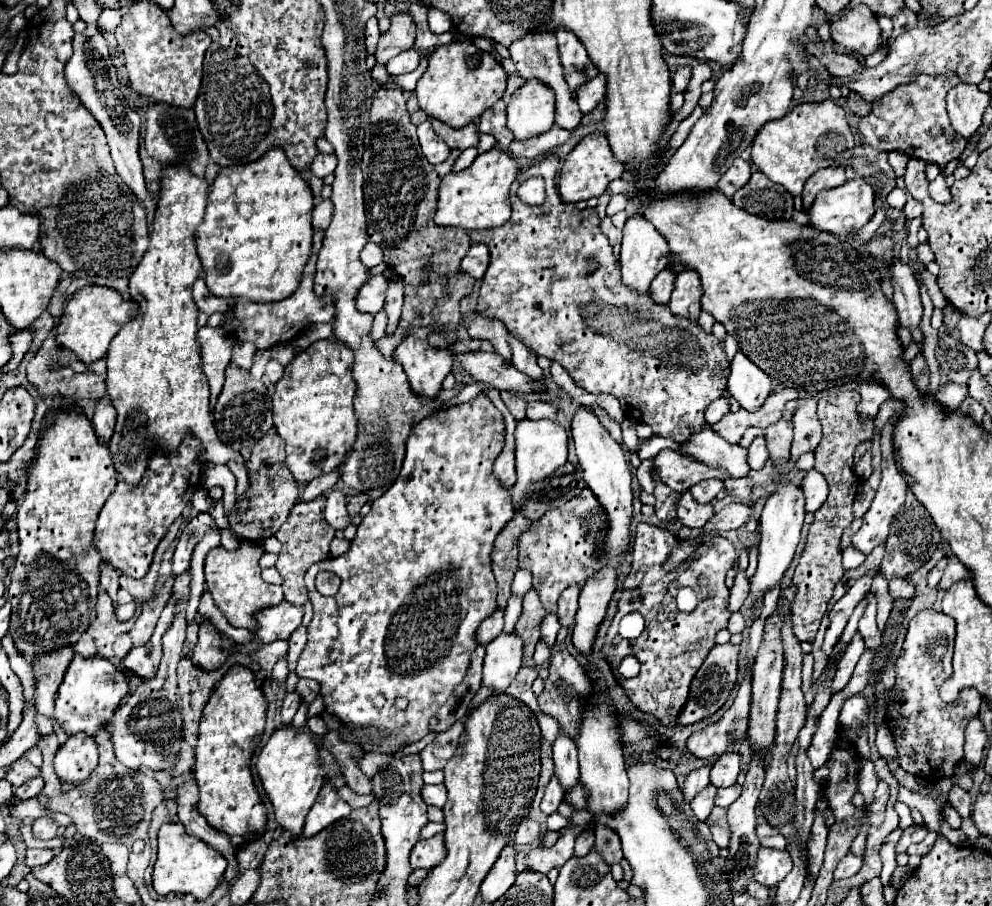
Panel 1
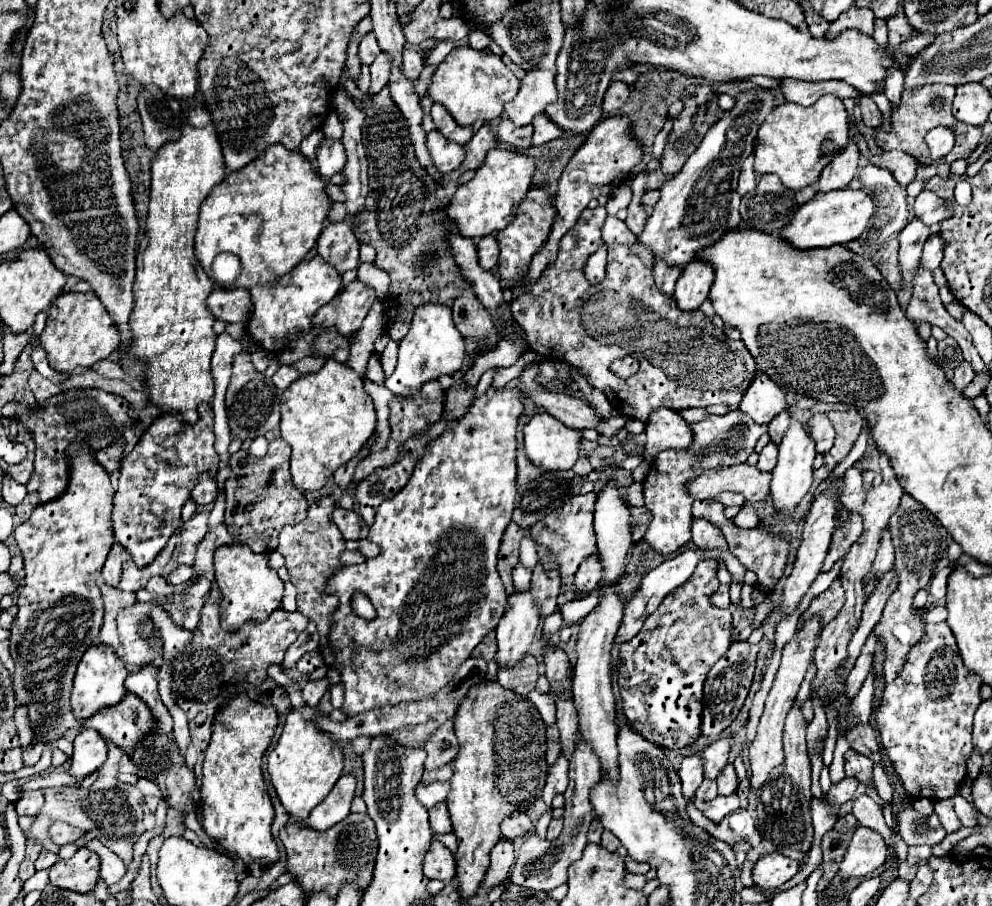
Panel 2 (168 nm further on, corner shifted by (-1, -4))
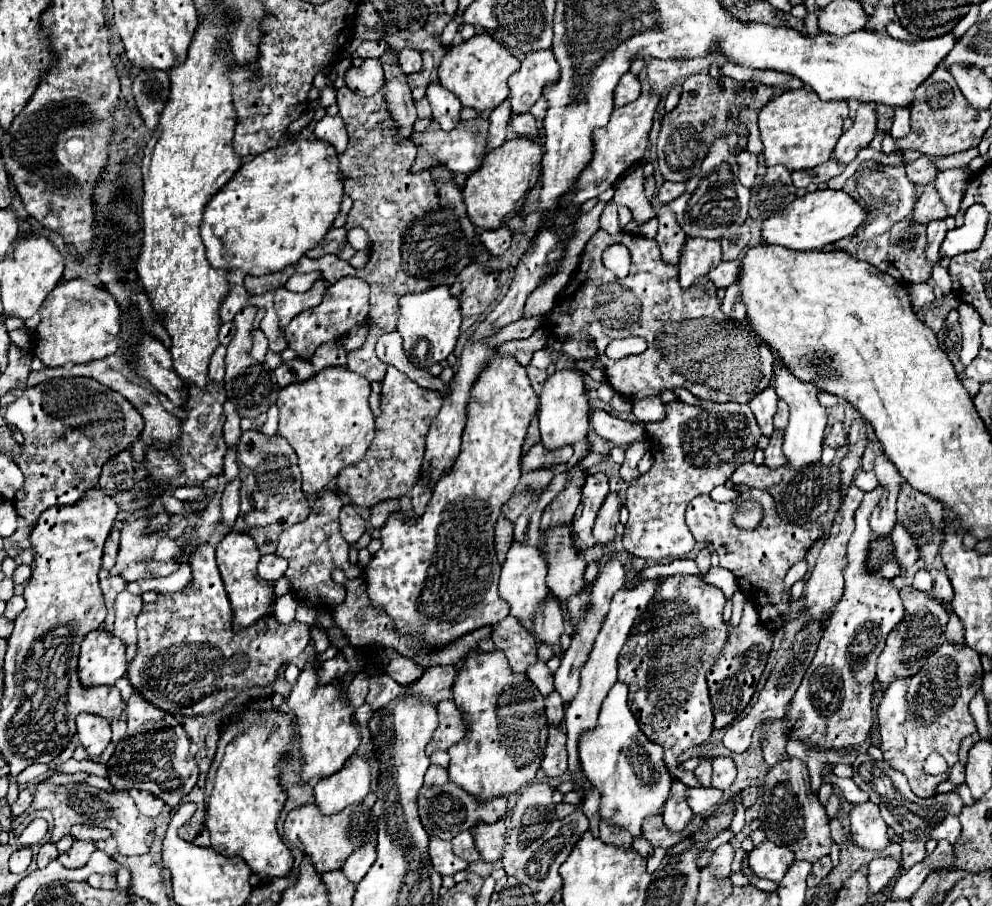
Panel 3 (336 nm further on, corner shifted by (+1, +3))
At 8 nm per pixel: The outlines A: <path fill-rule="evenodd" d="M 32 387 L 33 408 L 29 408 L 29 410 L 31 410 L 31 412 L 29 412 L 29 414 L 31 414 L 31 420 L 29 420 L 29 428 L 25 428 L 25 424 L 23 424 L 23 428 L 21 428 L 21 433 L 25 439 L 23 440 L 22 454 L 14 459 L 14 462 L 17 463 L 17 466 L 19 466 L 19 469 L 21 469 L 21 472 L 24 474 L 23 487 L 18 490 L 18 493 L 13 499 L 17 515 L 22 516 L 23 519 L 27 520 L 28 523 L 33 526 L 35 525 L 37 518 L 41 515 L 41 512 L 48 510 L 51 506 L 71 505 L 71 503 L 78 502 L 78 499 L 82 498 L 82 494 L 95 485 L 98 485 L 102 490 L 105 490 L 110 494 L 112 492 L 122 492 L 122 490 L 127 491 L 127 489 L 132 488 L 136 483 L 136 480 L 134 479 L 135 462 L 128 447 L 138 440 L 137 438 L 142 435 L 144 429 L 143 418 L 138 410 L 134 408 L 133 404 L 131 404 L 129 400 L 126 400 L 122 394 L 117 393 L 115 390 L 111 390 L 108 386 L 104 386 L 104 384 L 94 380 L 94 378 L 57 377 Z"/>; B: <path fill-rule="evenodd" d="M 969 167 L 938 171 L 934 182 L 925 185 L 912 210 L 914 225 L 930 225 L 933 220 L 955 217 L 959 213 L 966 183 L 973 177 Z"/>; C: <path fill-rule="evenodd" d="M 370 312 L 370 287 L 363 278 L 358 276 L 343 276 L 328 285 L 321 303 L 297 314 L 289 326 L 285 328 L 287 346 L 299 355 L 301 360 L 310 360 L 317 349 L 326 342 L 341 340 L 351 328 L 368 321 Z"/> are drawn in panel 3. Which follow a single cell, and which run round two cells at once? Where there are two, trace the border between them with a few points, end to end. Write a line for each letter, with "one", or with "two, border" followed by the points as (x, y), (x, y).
A: two, border (127, 449), (125, 448), (114, 454), (101, 466), (98, 484)
B: two, border (934, 182), (933, 186), (937, 196), (948, 214)
C: one

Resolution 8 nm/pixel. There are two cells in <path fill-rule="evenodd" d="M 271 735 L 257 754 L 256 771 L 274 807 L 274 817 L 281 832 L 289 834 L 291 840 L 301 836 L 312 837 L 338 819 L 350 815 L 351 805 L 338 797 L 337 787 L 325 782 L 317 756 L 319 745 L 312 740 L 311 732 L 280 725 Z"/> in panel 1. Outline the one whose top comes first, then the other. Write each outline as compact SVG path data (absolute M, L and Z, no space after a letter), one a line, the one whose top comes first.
M291 726L277 728L268 742L258 752L256 771L262 781L268 800L274 807L276 823L289 834L291 840L302 836L306 815L318 795L320 788L325 785L325 774L317 756L318 747L309 730L299 730Z
M325 782L316 796L314 805L306 815L302 836L312 837L320 833L338 819L350 815L352 809L351 805L338 797L337 787Z

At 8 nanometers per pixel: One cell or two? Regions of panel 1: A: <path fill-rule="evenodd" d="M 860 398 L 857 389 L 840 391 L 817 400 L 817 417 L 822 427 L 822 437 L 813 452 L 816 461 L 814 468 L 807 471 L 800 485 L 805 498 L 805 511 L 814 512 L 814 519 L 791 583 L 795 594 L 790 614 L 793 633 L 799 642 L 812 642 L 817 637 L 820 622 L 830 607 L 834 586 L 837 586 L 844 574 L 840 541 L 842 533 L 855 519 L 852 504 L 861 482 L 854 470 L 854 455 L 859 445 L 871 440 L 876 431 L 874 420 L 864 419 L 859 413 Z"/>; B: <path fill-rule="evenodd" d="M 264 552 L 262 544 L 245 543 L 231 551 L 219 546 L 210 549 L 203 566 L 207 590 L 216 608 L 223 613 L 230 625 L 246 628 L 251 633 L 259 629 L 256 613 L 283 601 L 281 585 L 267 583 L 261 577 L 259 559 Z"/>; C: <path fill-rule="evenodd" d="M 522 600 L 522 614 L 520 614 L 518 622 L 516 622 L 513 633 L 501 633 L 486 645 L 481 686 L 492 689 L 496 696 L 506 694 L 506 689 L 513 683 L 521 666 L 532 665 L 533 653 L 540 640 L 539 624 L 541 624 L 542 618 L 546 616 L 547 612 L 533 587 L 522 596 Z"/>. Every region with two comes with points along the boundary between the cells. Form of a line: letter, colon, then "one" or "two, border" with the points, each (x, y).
A: two, border (813, 469), (815, 468), (825, 478), (828, 487), (825, 499), (815, 512)
B: one
C: two, border (513, 633), (522, 642), (523, 665)

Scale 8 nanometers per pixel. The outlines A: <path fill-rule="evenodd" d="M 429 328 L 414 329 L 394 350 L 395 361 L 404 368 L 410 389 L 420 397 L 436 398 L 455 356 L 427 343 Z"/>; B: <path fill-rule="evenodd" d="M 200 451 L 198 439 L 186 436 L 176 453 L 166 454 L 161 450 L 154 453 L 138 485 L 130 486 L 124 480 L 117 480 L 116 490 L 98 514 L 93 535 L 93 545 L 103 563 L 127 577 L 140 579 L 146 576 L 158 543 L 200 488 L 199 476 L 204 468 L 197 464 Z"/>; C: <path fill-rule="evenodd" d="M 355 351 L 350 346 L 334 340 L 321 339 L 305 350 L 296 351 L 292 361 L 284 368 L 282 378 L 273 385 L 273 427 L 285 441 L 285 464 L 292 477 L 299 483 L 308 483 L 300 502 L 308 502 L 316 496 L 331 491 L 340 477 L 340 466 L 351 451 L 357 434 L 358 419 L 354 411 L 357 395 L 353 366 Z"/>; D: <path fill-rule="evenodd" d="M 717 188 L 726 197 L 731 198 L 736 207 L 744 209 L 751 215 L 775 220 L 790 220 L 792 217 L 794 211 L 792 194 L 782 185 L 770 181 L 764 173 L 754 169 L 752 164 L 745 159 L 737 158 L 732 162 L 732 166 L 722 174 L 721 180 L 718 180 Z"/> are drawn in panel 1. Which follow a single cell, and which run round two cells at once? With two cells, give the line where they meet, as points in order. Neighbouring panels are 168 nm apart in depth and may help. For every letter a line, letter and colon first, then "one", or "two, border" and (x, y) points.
A: one
B: one
C: two, border (339, 469), (337, 468), (316, 476), (307, 482)
D: two, border (754, 169), (748, 180), (731, 197)

